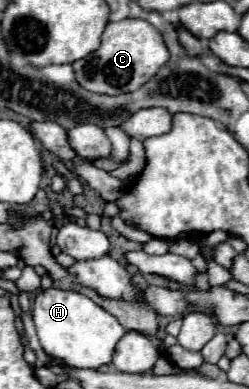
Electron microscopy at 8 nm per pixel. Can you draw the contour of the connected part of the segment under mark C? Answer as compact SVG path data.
M122 19L116 23L110 21L102 33L100 47L88 57L74 61L72 67L76 73L76 81L86 91L104 95L122 95L142 87L168 61L168 57L170 55L164 45L164 39L148 21Z

